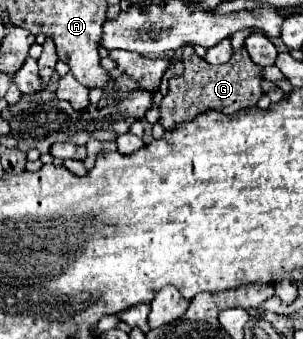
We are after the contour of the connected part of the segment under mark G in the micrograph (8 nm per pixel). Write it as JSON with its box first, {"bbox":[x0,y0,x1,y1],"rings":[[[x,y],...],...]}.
{"bbox":[160,44,262,130],"rings":[[[190,44],[184,46],[182,54],[184,62],[184,76],[170,80],[168,94],[162,98],[160,104],[160,124],[166,130],[174,130],[178,124],[186,124],[194,120],[194,116],[206,112],[206,110],[216,110],[224,114],[236,114],[240,110],[256,106],[256,102],[262,98],[262,70],[252,58],[248,56],[246,50],[232,54],[232,58],[226,64],[212,66],[204,58],[200,58]]]}

